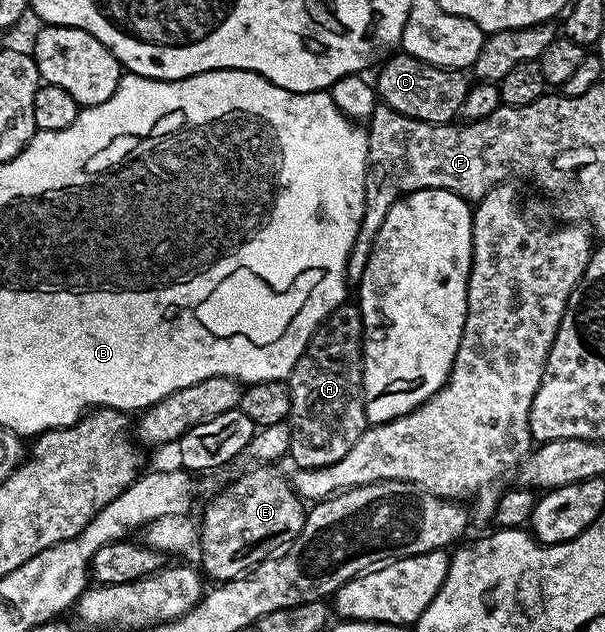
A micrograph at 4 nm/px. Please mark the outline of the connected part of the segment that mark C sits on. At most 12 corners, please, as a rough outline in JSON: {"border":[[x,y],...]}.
{"border":[[396,55],[375,79],[380,103],[428,124],[456,121],[466,73]]}

